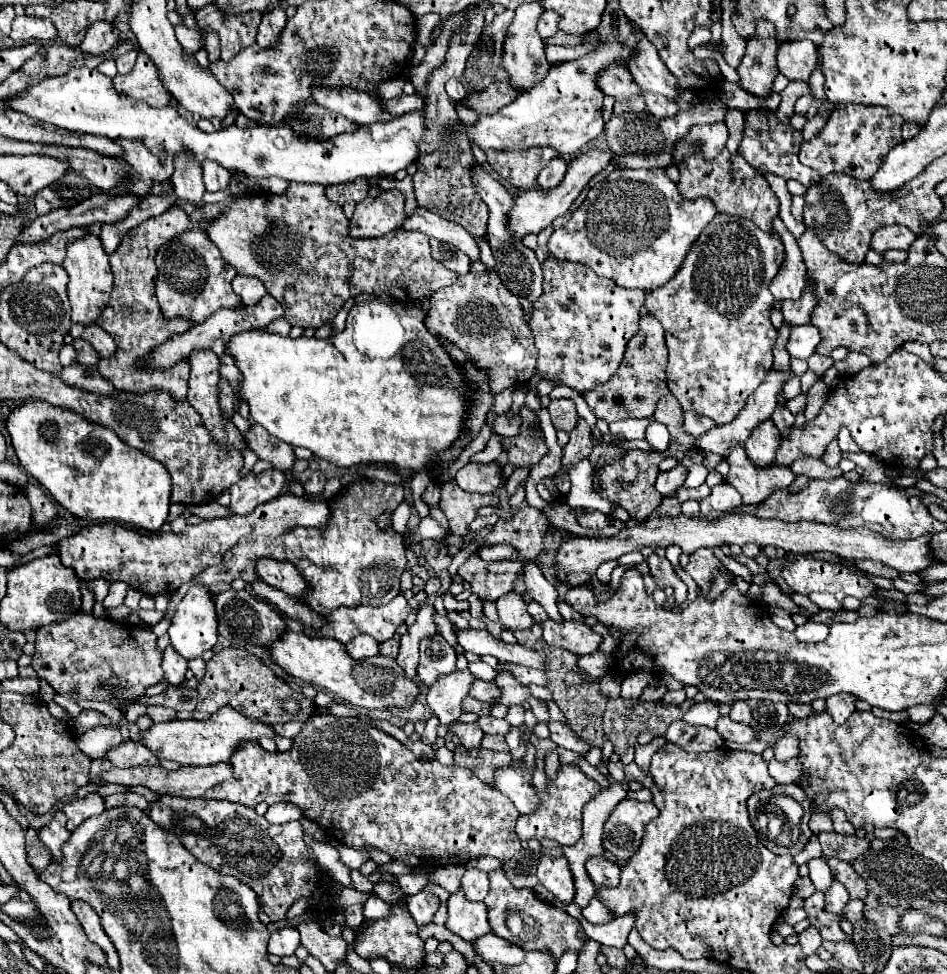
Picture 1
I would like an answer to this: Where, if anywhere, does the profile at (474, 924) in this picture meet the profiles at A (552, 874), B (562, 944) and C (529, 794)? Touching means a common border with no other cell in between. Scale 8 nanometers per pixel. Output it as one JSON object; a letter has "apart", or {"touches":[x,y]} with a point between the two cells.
{"A":"apart","B":{"touches":[487,917]},"C":"apart"}

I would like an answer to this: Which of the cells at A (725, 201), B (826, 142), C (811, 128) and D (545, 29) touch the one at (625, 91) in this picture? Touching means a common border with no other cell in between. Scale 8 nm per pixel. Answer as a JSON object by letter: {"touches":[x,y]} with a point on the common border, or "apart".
{"A":"apart","B":"apart","C":"apart","D":"apart"}

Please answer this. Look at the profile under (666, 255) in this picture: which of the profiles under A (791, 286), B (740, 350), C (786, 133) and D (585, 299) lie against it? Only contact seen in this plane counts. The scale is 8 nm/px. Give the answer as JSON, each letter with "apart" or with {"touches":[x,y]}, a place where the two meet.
{"A":"apart","B":{"touches":[685,256]},"C":"apart","D":{"touches":[596,273]}}

